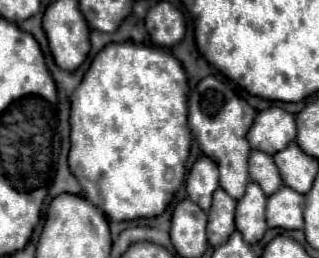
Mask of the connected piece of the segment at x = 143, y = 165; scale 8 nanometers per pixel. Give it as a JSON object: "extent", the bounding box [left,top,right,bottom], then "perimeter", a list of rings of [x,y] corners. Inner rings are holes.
{"extent":[68,42,192,222],"perimeter":[[[134,42],[108,44],[106,48],[102,48],[96,54],[96,58],[92,60],[88,72],[84,74],[84,80],[74,90],[72,108],[70,108],[70,126],[72,126],[70,144],[72,144],[72,148],[70,148],[68,160],[70,160],[72,174],[78,178],[86,198],[94,206],[98,206],[110,220],[116,220],[116,222],[136,220],[136,218],[154,218],[154,216],[162,214],[168,208],[168,204],[172,202],[172,198],[178,192],[178,188],[182,186],[184,174],[186,174],[186,160],[188,160],[190,144],[192,144],[192,134],[190,134],[186,116],[188,116],[188,78],[186,78],[186,72],[182,68],[180,60],[172,52],[168,52],[168,50],[160,48],[160,46],[140,46],[140,44],[134,44]]]}

